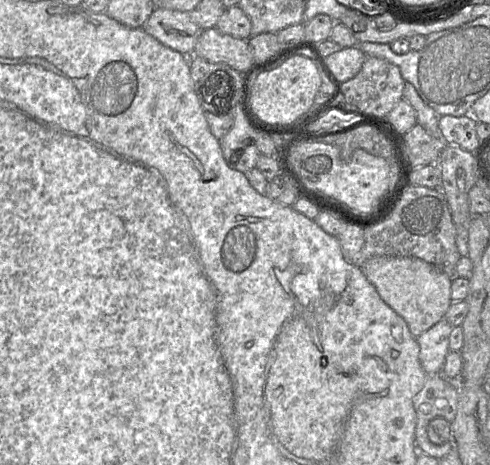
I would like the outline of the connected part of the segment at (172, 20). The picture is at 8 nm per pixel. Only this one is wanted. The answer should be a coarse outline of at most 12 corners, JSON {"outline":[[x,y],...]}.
{"outline":[[156,7],[142,27],[193,56],[202,29],[188,12]]}

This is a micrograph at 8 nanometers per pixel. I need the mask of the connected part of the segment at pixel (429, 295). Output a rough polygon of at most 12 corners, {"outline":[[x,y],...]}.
{"outline":[[418,257],[360,268],[415,338],[452,303],[452,278]]}

